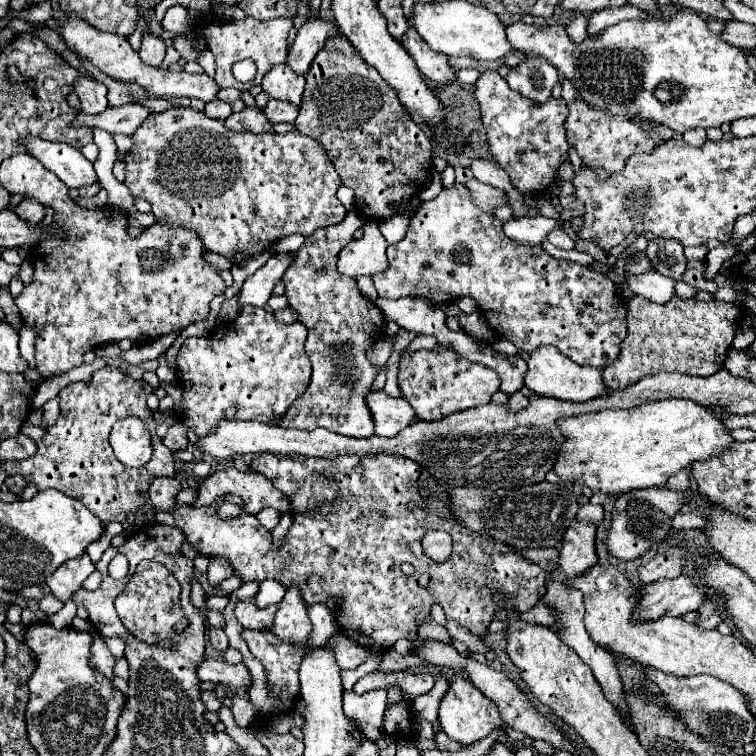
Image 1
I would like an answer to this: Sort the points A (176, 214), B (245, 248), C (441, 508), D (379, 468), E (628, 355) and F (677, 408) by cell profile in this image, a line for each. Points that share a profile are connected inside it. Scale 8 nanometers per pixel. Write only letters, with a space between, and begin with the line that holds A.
A B
C D
E
F

